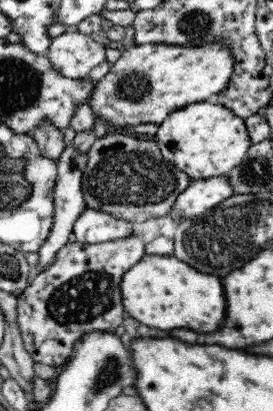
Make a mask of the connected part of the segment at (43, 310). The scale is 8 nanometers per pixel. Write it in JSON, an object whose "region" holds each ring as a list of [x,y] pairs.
{"region":[[[127,237],[119,241],[99,244],[67,243],[55,251],[55,257],[47,267],[35,273],[30,285],[17,299],[16,322],[21,332],[24,348],[31,354],[35,363],[60,366],[71,355],[75,341],[85,331],[114,331],[124,321],[122,305],[122,277],[143,258],[145,245],[139,237]]]}

